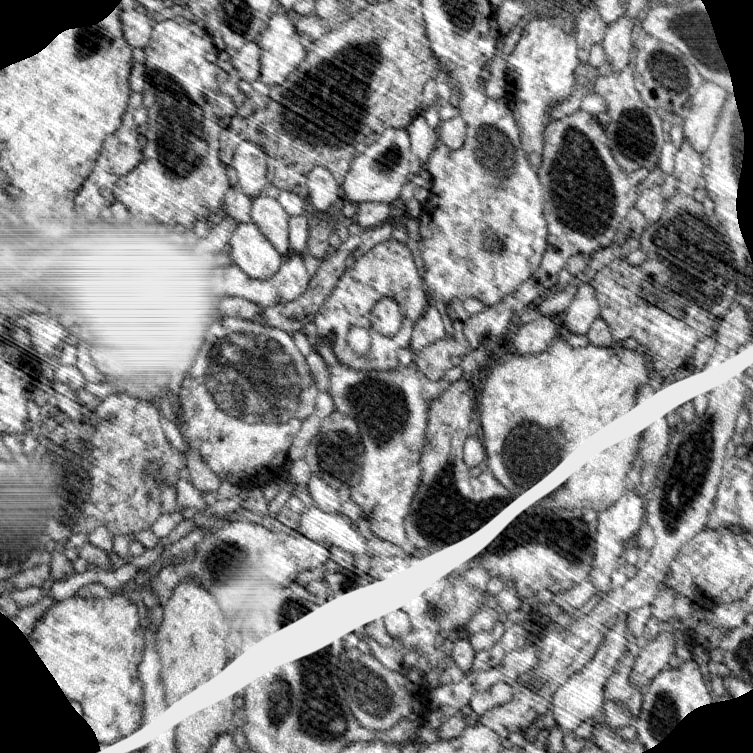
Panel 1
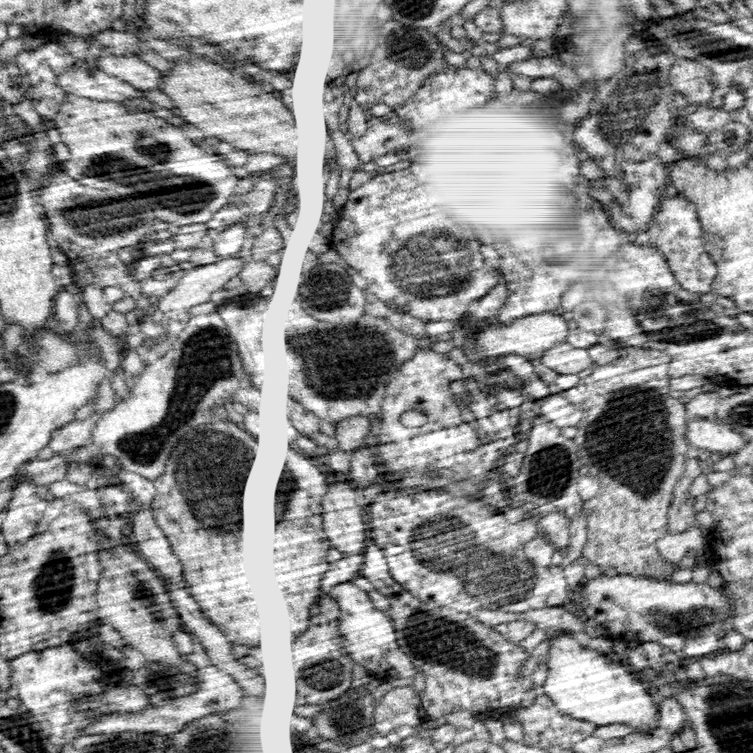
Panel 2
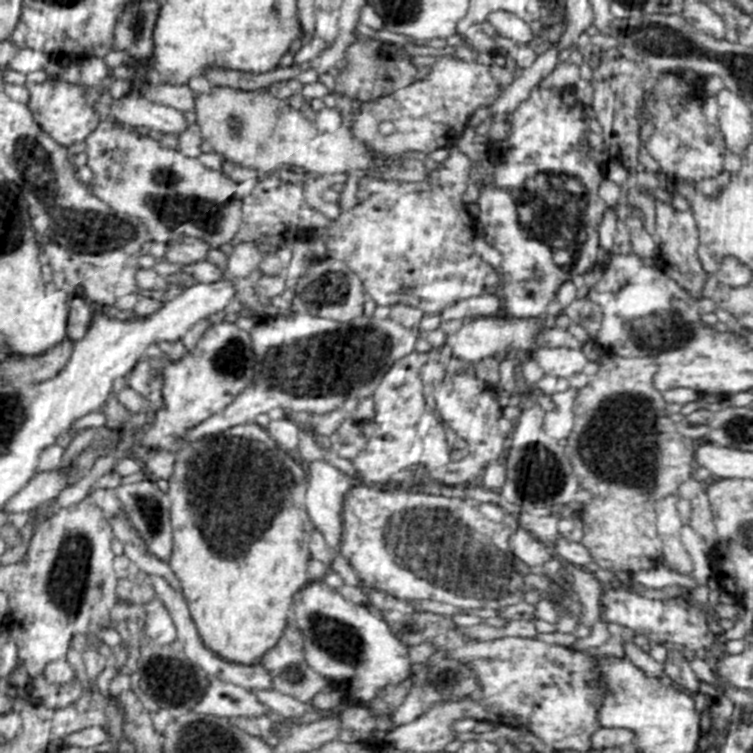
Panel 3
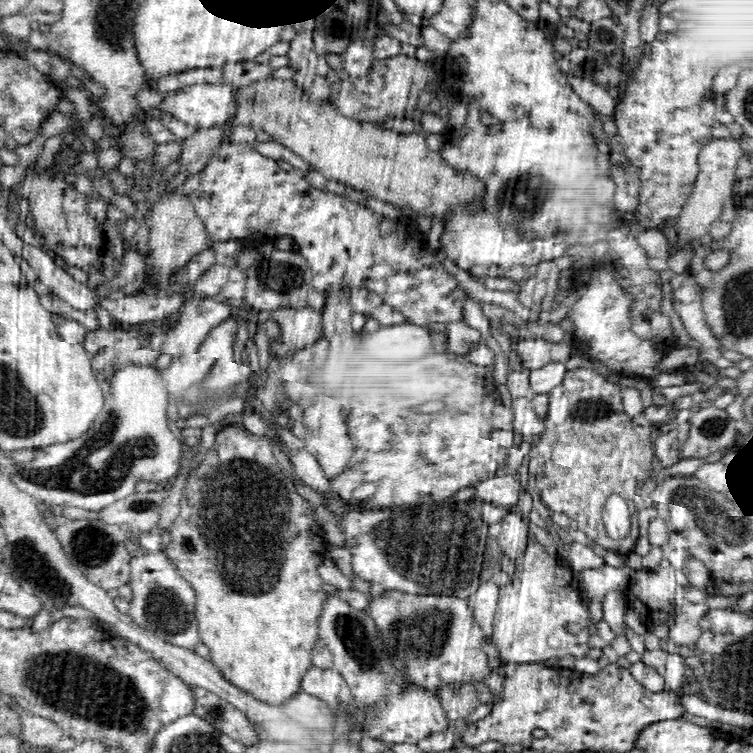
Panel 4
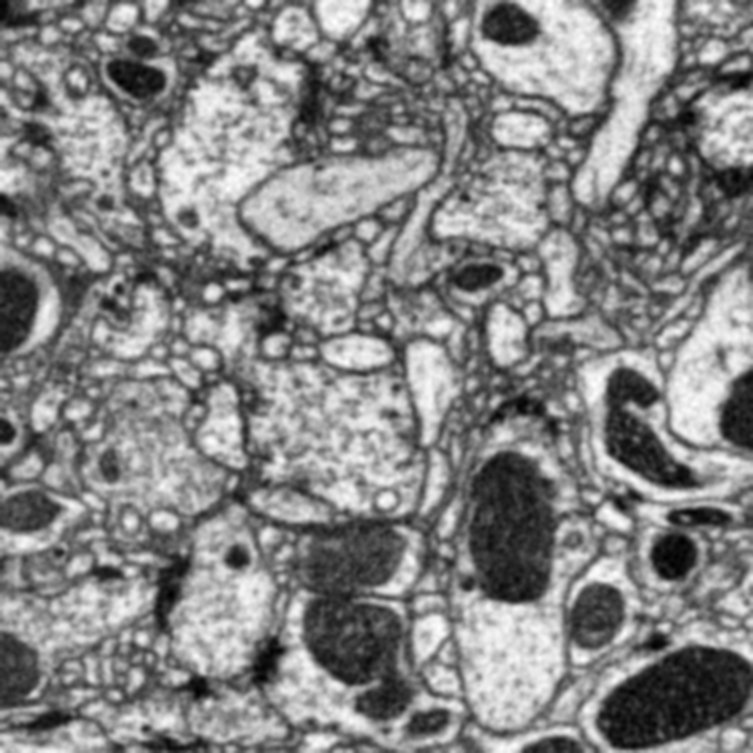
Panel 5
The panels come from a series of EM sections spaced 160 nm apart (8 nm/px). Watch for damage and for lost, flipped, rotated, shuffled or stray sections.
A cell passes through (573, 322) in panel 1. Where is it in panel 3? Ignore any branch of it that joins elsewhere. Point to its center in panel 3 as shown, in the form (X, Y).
(351, 646)

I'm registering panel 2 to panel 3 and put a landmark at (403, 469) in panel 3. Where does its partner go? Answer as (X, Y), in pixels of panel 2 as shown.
(416, 472)

